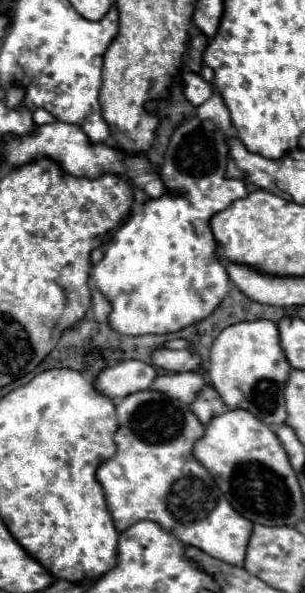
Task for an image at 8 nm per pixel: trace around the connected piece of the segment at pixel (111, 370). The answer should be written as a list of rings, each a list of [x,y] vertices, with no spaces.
[[[121,360],[99,372],[95,388],[109,398],[123,398],[147,390],[157,378],[157,370],[141,360]]]

